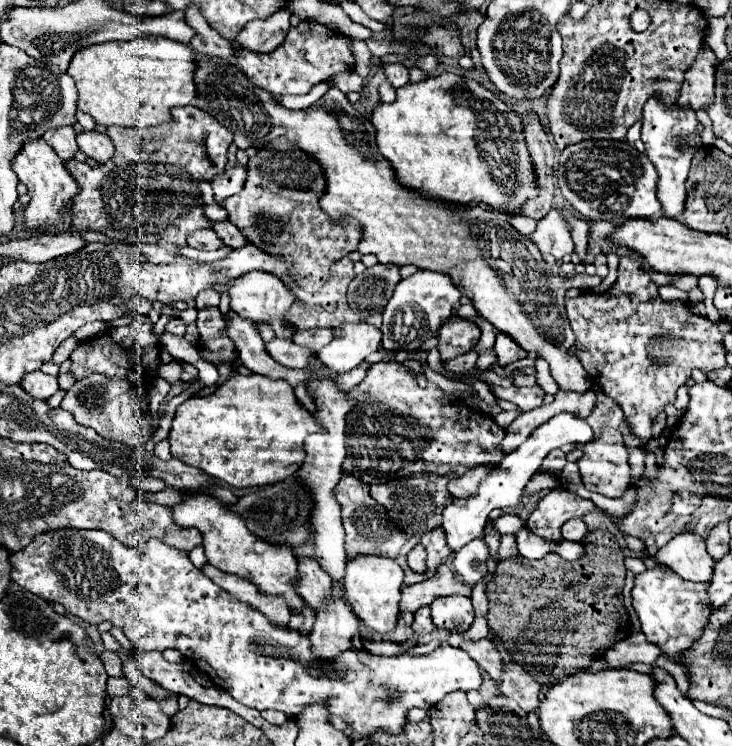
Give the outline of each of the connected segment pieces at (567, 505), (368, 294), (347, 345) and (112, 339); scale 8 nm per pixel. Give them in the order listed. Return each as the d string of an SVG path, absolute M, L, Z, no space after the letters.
M552 488L552 490L548 490L548 492L538 500L536 508L530 512L530 516L528 516L528 520L526 520L526 528L528 528L530 532L534 532L536 536L544 538L544 540L552 540L552 542L564 540L564 538L562 538L562 532L560 532L562 524L564 524L566 520L570 520L570 518L582 518L582 516L586 516L588 512L594 512L594 510L596 510L596 506L594 506L592 500L584 500L584 498L580 498L580 496L576 496L574 492L564 490L564 488Z
M376 264L372 268L366 268L364 274L356 276L350 286L348 286L348 304L352 306L352 310L356 314L360 314L362 318L366 316L372 316L372 314L378 314L384 310L384 306L388 304L390 296L392 296L392 290L394 286L402 280L400 276L400 268L396 268L394 264Z
M366 322L334 328L334 340L318 352L318 358L334 372L344 374L356 368L372 352L380 350L382 332Z
M134 314L134 324L130 326L120 326L120 328L108 328L102 336L98 336L96 340L90 340L90 342L80 342L76 346L76 350L72 352L70 360L72 360L72 372L74 372L74 378L84 378L86 374L92 374L92 372L100 372L100 374L106 374L110 378L126 379L131 383L142 383L142 375L146 375L150 378L156 376L156 366L158 366L158 356L160 356L160 344L158 344L158 338L152 336L152 322L148 320L148 316L140 316L140 314Z

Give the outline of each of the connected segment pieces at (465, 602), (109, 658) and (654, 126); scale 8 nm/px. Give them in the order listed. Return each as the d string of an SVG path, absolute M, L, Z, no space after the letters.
M440 596L430 604L432 620L438 628L468 630L474 622L472 602L466 596Z
M102 652L100 654L102 662L104 662L104 668L108 672L108 676L122 676L122 660L120 660L120 654L116 652Z
M652 96L642 112L642 142L646 146L646 154L658 170L658 200L662 202L662 214L668 218L678 218L684 210L686 200L686 176L690 170L690 160L694 152L702 146L702 140L696 132L696 116L692 108L684 108L678 104L666 106L658 96Z

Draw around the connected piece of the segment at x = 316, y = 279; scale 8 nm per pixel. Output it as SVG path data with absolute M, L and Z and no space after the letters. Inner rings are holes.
M230 196L228 200L222 202L222 206L228 212L228 220L232 224L236 224L254 246L258 246L270 254L290 256L292 264L294 264L292 274L296 276L296 282L310 292L316 292L322 288L322 284L328 278L330 264L344 258L348 252L356 250L356 244L362 238L362 230L356 220L336 224L312 202L302 204L300 226L292 224L292 218L282 216L280 212L284 212L284 210L280 210L280 208L272 208L272 212L268 216L266 208L262 208L262 196ZM268 224L282 224L282 226L268 226Z

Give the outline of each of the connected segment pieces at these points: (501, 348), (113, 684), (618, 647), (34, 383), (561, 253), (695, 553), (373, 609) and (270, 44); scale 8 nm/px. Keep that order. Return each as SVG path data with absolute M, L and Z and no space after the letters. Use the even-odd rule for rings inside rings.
M502 332L496 334L496 346L494 346L494 350L498 354L500 366L506 366L510 362L516 362L516 360L528 356L528 352L524 348L520 348L510 336L504 336Z
M126 676L108 678L108 688L106 688L108 696L126 696L126 694L130 694L130 690L132 690L130 678L126 678Z
M642 632L630 634L628 638L616 642L608 652L604 652L604 658L608 660L610 668L622 668L628 662L644 662L644 664L654 664L660 656L660 650L656 644L648 642Z
M40 370L36 372L30 372L22 378L20 386L32 396L32 398L38 398L38 400L48 400L56 390L58 390L58 382L56 382L56 376L48 376Z
M550 210L544 218L538 220L536 230L530 234L530 240L538 246L540 252L548 252L558 260L574 252L570 228L558 210Z
M682 532L680 536L672 538L664 548L660 548L660 552L654 558L670 566L684 580L704 582L704 584L712 580L716 564L708 556L704 540L692 532Z
M356 556L346 562L344 572L344 594L346 600L352 604L356 616L364 620L364 624L374 632L390 632L398 620L398 604L400 604L400 586L404 582L402 568L384 556Z
M280 8L278 12L274 12L264 20L248 22L236 36L236 42L254 52L272 52L284 42L288 28L290 28L290 10Z

